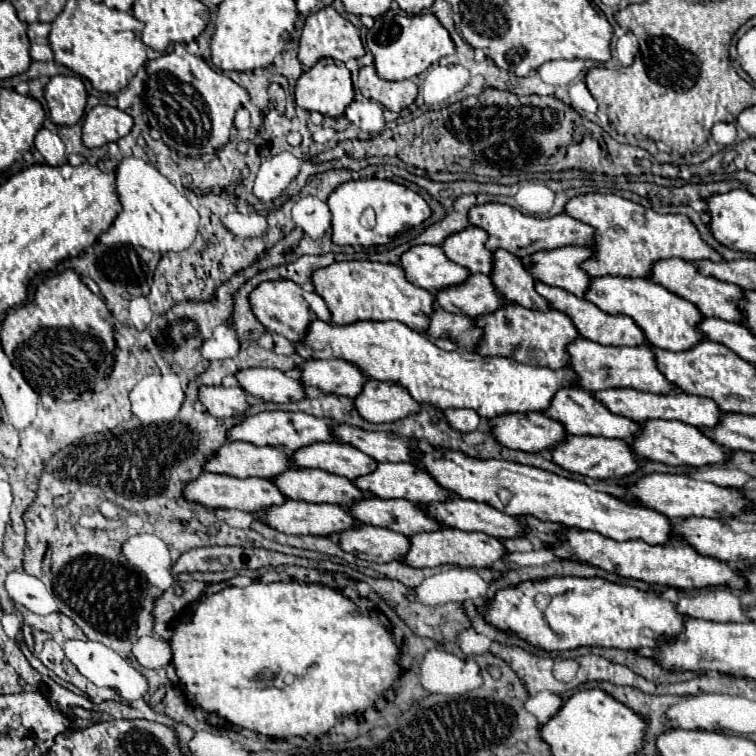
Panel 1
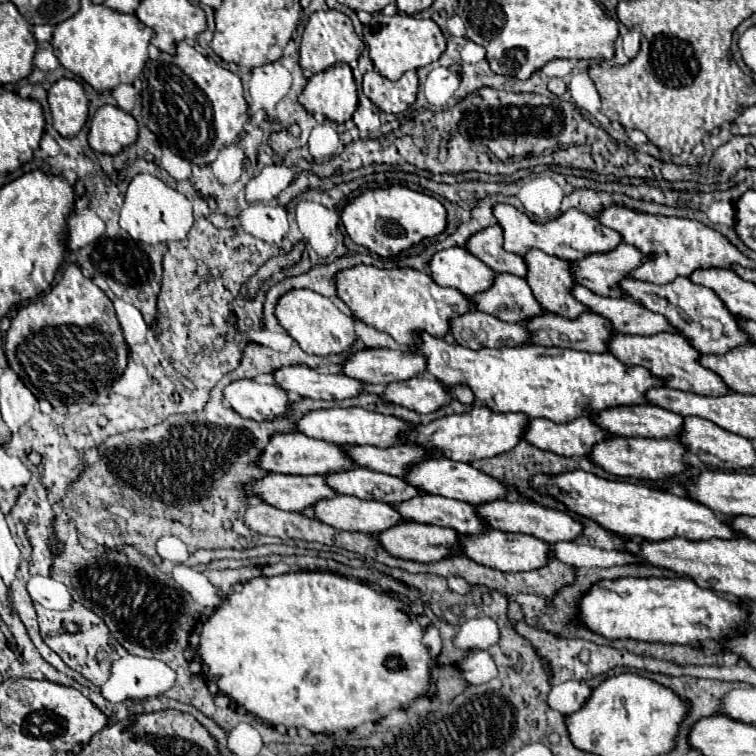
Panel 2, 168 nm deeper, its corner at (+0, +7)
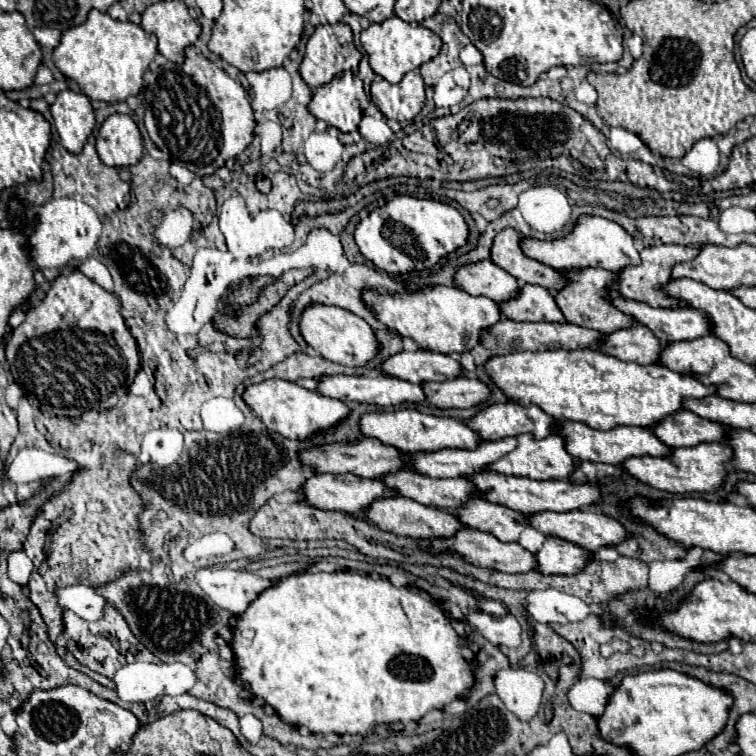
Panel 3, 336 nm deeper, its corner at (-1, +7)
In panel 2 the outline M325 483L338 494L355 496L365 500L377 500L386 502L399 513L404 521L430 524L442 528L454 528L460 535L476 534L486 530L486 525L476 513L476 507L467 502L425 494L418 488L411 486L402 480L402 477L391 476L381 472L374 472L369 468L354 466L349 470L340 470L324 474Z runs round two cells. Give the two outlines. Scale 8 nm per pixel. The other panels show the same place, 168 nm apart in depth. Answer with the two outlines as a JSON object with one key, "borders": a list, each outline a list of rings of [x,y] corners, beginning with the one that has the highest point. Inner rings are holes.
{"borders":[[[[354,466],[349,470],[340,470],[324,474],[325,483],[335,490],[338,494],[355,496],[365,500],[377,500],[377,502],[386,502],[386,504],[399,504],[405,500],[410,500],[413,496],[422,494],[418,488],[411,486],[402,480],[402,477],[391,476],[381,472],[374,472],[369,468]]],[[[422,493],[390,505],[404,521],[454,528],[460,535],[486,530],[485,523],[477,516],[476,507],[467,502]]]]}

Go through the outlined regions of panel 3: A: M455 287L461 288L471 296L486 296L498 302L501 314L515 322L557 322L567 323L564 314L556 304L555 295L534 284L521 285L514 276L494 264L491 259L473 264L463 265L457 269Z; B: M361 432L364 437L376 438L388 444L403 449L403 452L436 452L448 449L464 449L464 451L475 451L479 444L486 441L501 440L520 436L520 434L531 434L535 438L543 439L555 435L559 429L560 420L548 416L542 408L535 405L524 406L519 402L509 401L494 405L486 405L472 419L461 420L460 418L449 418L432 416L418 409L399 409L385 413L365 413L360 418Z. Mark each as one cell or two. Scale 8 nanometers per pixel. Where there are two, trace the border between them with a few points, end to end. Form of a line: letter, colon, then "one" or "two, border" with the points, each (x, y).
A: two, border (521, 285), (519, 294), (515, 298), (503, 301), (500, 305)
B: two, border (467, 421), (476, 430), (485, 439)

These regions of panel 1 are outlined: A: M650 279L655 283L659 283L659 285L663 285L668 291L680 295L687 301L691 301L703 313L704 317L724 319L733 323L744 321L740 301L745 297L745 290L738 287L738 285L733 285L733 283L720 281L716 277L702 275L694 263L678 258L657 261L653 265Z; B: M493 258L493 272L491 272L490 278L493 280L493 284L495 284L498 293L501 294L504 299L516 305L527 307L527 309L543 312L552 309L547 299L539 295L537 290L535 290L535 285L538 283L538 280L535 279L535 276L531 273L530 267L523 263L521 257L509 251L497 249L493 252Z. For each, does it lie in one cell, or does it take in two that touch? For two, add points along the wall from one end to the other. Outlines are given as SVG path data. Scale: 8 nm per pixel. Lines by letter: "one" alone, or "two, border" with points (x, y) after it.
A: one
B: one

